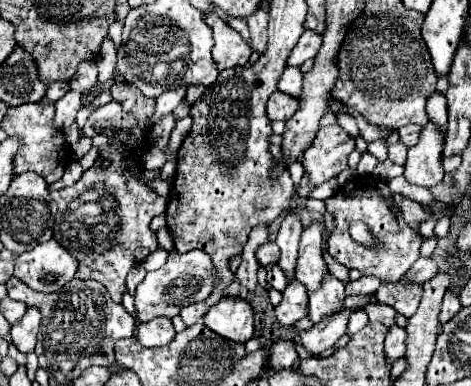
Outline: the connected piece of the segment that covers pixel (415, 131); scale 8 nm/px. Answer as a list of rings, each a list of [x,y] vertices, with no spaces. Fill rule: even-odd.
[[[407,125],[407,127],[397,129],[397,133],[399,133],[399,137],[401,137],[401,143],[403,143],[403,145],[407,145],[407,147],[413,147],[413,145],[417,143],[419,131],[421,131],[421,127],[419,127],[419,125]]]

